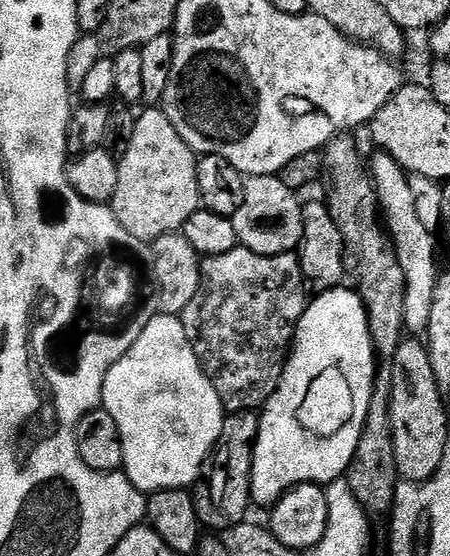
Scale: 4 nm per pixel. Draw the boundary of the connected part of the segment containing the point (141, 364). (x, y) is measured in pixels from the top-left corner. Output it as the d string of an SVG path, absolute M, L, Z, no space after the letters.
M177 315L155 316L151 319L151 323L147 323L147 327L143 327L143 335L139 335L139 339L135 339L131 351L127 351L127 355L120 357L111 367L111 371L107 371L107 379L103 383L103 391L101 392L101 405L109 412L111 419L115 419L115 427L119 427L119 435L123 439L123 472L125 478L139 492L146 495L152 495L164 489L189 489L196 486L201 480L201 468L204 467L209 454L213 452L227 416L215 387L211 387L207 375L201 370L199 359L187 339L187 331L183 327L180 316Z

